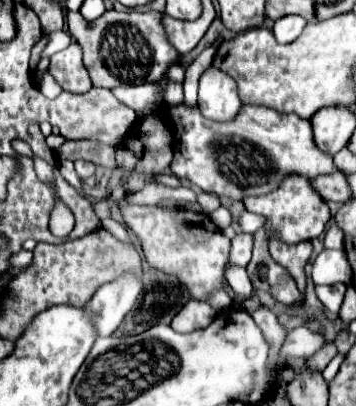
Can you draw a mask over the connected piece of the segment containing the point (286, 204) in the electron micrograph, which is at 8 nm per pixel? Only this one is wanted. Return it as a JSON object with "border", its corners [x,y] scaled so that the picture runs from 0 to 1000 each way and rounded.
{"border":[[[823,426],[801,431],[801,441],[789,446],[789,456],[772,470],[750,475],[750,480],[722,480],[722,485],[688,485],[683,505],[694,520],[728,525],[744,534],[739,564],[750,574],[750,589],[778,579],[806,603],[829,603],[829,599],[874,594],[874,589],[896,584],[913,569],[919,544],[930,539],[919,500],[890,480],[874,446],[846,431],[823,431]]]}

